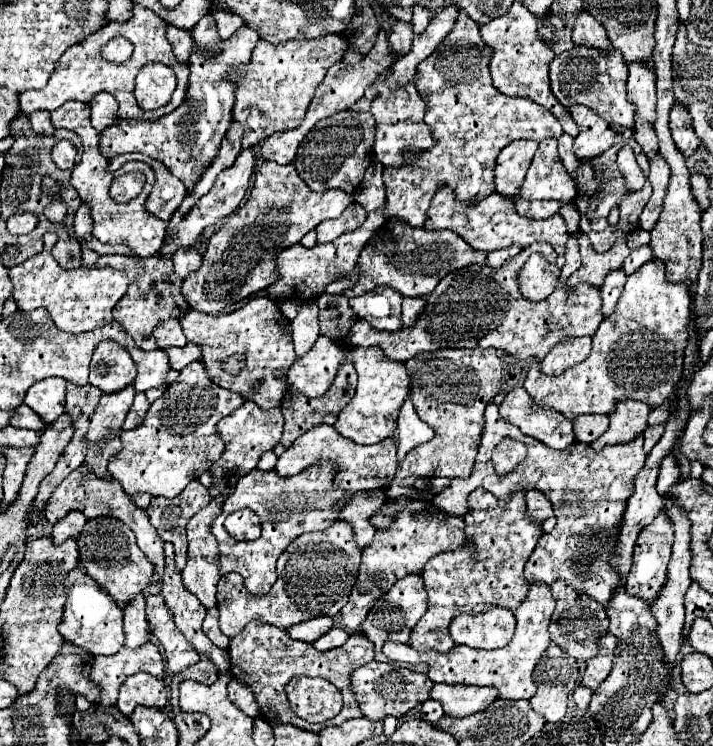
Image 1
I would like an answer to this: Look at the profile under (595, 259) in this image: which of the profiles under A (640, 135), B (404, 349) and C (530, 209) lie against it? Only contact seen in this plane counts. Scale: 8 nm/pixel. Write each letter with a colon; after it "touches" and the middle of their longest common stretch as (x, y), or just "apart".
A: apart
B: touches (578, 268)
C: apart

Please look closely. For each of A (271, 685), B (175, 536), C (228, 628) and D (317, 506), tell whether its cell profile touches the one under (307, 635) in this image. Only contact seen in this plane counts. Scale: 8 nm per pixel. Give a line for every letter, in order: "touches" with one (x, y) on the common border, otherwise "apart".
A: touches (296, 639)
B: apart
C: touches (308, 620)
D: apart

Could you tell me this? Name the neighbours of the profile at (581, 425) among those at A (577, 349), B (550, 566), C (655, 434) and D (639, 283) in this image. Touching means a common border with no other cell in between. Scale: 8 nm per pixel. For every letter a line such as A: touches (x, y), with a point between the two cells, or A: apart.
A: apart
B: touches (581, 442)
C: apart
D: touches (590, 413)

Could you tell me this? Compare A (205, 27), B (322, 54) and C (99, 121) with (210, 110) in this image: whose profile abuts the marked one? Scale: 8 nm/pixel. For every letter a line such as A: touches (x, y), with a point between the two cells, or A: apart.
A: touches (214, 45)
B: touches (235, 100)
C: touches (110, 125)

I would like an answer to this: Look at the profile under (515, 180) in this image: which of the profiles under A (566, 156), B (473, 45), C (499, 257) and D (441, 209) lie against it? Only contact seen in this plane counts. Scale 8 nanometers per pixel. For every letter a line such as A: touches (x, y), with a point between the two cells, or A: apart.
A: apart
B: touches (499, 154)
C: apart
D: touches (504, 195)

